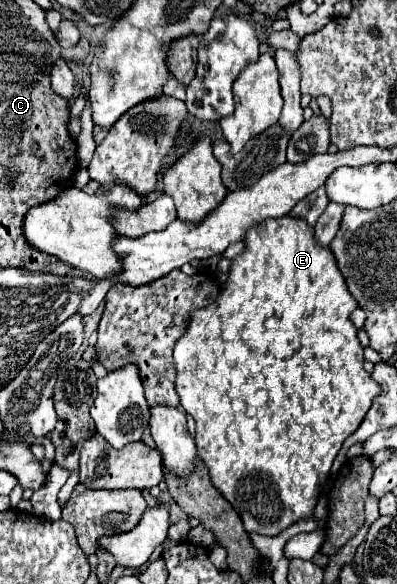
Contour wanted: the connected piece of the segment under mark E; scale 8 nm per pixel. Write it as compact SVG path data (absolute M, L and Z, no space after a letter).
M279 217L279 219L265 219L263 223L251 227L245 233L245 249L241 255L231 259L229 279L219 293L219 297L195 311L187 323L187 329L183 337L175 343L173 351L173 363L177 369L175 377L175 391L179 395L181 407L197 421L197 455L205 461L211 473L213 485L223 493L223 497L233 505L233 509L239 513L245 531L261 533L261 535L279 535L283 529L293 525L295 521L313 515L313 509L317 505L317 495L321 483L327 479L333 459L337 457L343 441L361 425L365 413L371 407L371 401L381 393L379 385L371 379L371 375L363 369L363 347L357 339L357 329L351 323L351 313L359 307L357 301L347 291L345 279L337 269L337 261L329 247L321 247L313 237L313 227L307 225L301 217Z

